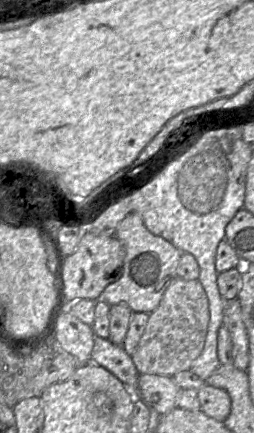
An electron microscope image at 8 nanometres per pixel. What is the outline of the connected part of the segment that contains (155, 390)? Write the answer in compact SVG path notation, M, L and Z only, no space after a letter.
M140 374L138 396L159 415L165 415L177 406L180 388L172 377L155 374Z

